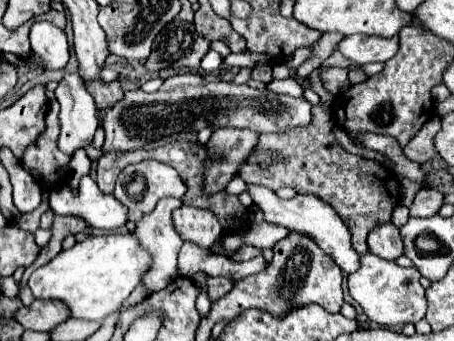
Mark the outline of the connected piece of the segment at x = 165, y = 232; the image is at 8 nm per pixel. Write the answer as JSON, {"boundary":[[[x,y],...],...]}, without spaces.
{"boundary":[[[163,198],[163,200],[157,202],[157,206],[155,206],[155,210],[151,214],[143,214],[135,222],[135,238],[141,244],[141,248],[151,254],[151,264],[149,264],[149,268],[141,276],[141,284],[145,286],[147,296],[163,290],[167,284],[173,282],[173,276],[177,276],[177,254],[179,254],[179,250],[183,246],[183,240],[181,240],[181,236],[173,228],[171,214],[179,206],[181,206],[179,198]]]}

